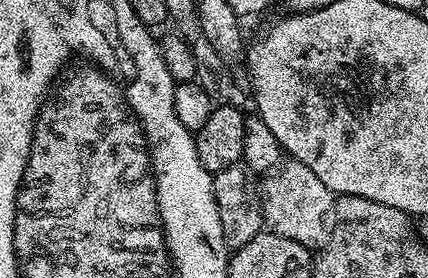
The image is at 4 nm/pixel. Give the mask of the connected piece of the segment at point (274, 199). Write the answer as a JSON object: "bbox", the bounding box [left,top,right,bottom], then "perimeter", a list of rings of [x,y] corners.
{"bbox":[258,160,334,240],"perimeter":[[[295,160],[286,162],[265,177],[269,178],[265,180],[261,190],[259,187],[258,201],[271,233],[281,234],[284,238],[308,240],[311,234],[323,232],[324,217],[327,216],[328,209],[333,209],[334,195],[326,188],[326,184],[322,184],[322,180],[318,180],[318,176],[314,176],[314,172],[310,172],[310,168]]]}

